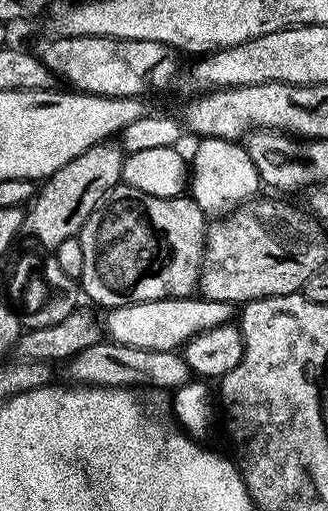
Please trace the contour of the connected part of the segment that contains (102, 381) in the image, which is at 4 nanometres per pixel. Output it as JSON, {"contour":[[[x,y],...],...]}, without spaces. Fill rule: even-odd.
{"contour":[[[99,341],[65,362],[64,369],[73,384],[95,388],[167,389],[173,391],[191,380],[192,372],[176,351],[144,351],[111,341]]]}

